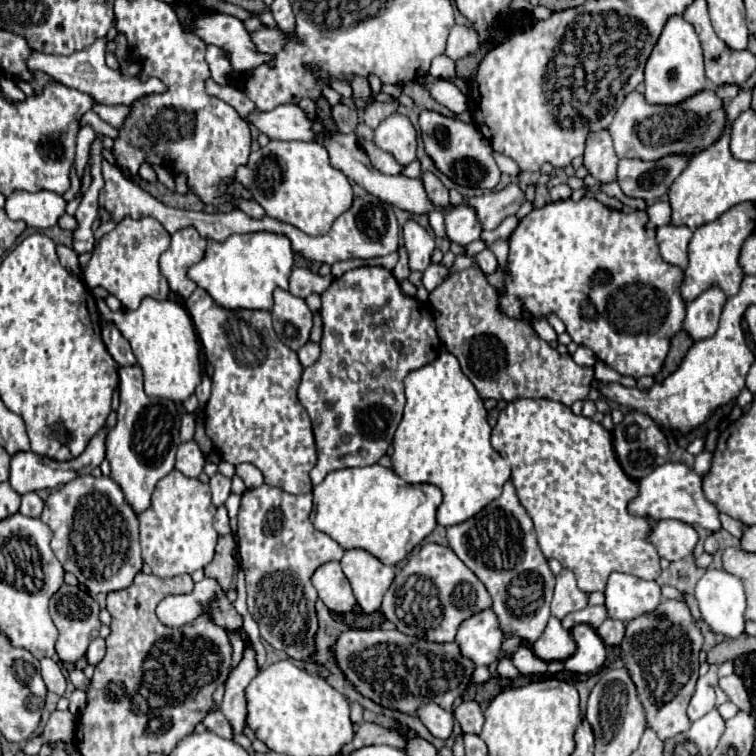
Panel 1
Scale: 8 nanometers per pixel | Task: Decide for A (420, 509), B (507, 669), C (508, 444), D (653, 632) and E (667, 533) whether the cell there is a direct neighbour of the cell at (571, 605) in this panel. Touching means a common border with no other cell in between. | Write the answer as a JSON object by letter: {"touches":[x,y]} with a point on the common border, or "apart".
{"A":"apart","B":"apart","C":{"touches":[576,581]},"D":"apart","E":"apart"}

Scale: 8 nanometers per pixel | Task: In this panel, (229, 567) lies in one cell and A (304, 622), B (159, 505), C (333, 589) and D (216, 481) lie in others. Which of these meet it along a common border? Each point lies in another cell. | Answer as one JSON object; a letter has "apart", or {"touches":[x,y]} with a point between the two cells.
{"A":{"touches":[236,550]},"B":{"touches":[214,553]},"C":"apart","D":"apart"}

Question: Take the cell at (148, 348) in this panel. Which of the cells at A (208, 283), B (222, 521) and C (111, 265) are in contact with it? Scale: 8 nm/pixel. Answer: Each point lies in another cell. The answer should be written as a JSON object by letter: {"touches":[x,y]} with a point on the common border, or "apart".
{"A":"apart","B":"apart","C":{"touches":[142,299]}}

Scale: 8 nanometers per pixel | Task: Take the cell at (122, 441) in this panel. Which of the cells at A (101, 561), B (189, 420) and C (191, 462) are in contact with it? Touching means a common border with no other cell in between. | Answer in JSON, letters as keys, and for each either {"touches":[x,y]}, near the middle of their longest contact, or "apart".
{"A":{"touches":[123,496]},"B":{"touches":[179,428]},"C":{"touches":[175,455]}}

